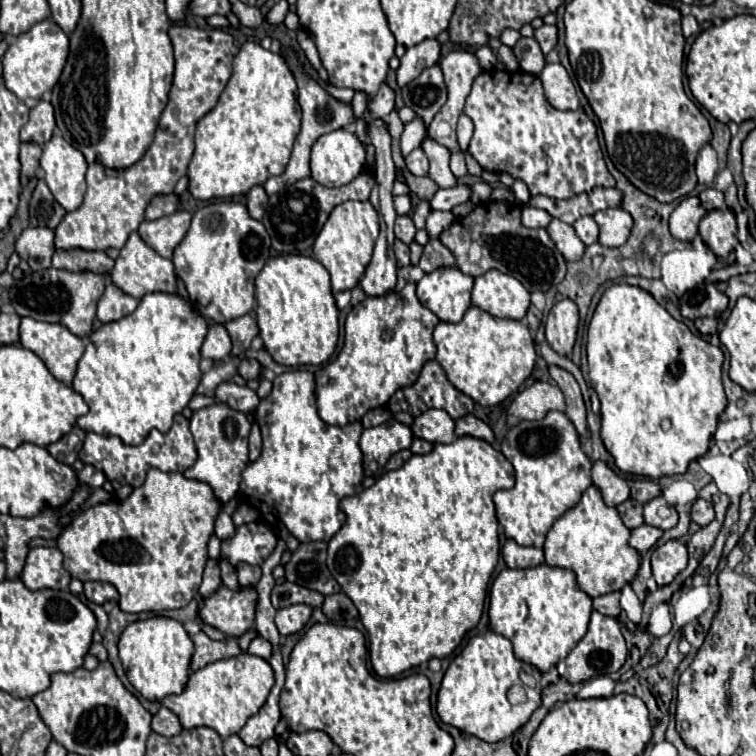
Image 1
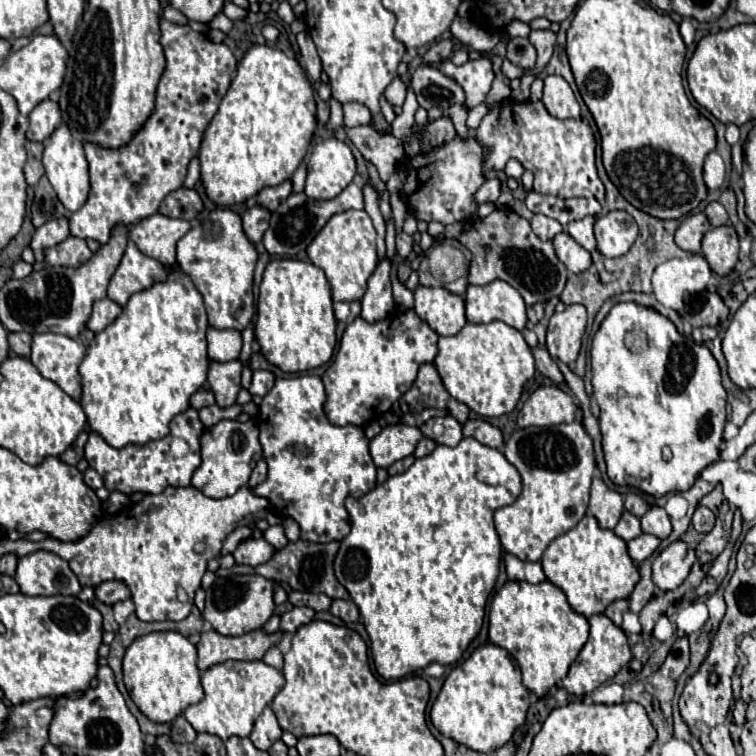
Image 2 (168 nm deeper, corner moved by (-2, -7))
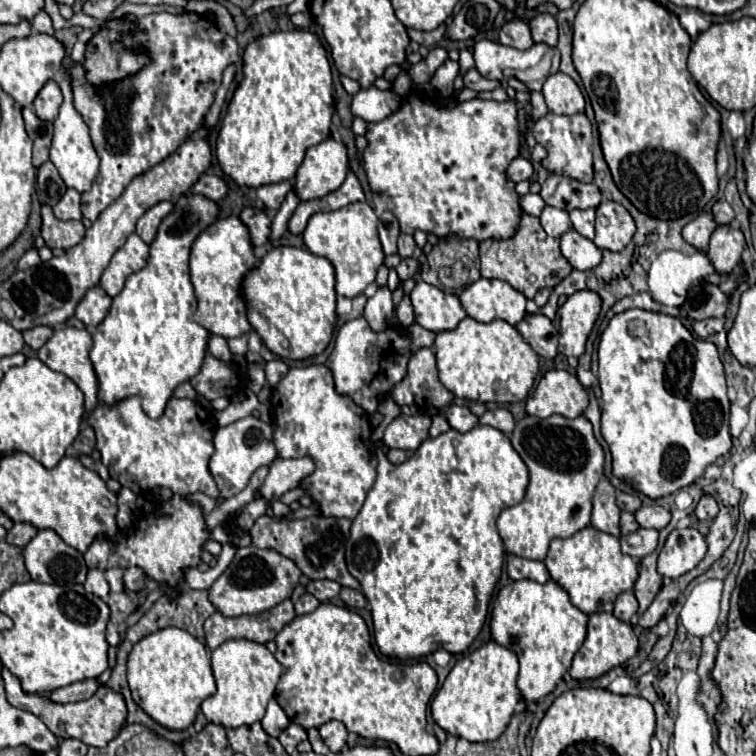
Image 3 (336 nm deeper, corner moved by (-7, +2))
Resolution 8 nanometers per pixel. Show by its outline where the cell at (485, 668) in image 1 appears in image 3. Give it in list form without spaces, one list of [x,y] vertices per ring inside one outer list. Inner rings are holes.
[[[488,641],[452,667],[444,685],[440,687],[430,705],[432,719],[444,731],[456,737],[464,737],[472,743],[494,741],[506,731],[514,715],[514,709],[522,699],[516,679],[518,679],[516,653],[498,645],[496,641]]]

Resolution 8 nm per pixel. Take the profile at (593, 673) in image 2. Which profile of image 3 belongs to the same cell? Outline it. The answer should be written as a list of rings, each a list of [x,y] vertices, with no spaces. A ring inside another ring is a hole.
[[[592,613],[590,621],[588,621],[586,641],[580,647],[580,651],[574,655],[570,675],[572,675],[572,679],[578,679],[578,681],[596,679],[596,677],[608,673],[610,669],[626,663],[632,655],[636,655],[636,651],[638,651],[638,639],[636,639],[630,623],[616,619],[612,613]]]

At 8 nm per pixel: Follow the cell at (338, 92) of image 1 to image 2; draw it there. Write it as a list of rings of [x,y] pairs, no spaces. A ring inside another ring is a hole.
[[[347,102],[347,104],[343,104],[343,112],[345,112],[345,126],[347,126],[347,128],[353,128],[353,126],[369,126],[369,124],[373,124],[371,110],[369,110],[365,104]]]

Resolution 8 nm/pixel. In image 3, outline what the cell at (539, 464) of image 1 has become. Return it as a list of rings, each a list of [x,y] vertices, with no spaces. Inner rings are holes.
[[[526,415],[522,421],[516,423],[516,427],[510,435],[510,441],[530,471],[530,485],[526,489],[524,499],[518,505],[506,507],[500,513],[498,533],[504,541],[504,547],[508,553],[542,561],[546,557],[546,551],[548,551],[548,545],[552,539],[556,539],[556,537],[566,539],[590,523],[592,495],[602,477],[604,451],[592,433],[592,423],[584,415],[580,415],[576,419],[566,419],[562,415],[552,415],[548,419]]]

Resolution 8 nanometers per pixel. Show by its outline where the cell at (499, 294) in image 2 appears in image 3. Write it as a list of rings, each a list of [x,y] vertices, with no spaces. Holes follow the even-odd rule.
[[[478,279],[460,293],[464,311],[482,323],[504,319],[512,325],[526,317],[526,297],[500,279]]]

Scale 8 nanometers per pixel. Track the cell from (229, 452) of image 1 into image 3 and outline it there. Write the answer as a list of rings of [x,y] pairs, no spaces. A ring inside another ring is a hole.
[[[252,415],[238,419],[226,427],[220,427],[214,435],[214,447],[216,447],[216,451],[210,459],[210,473],[218,485],[220,499],[234,497],[236,491],[242,491],[248,485],[252,473],[260,465],[270,465],[278,455],[276,447],[272,443],[272,427]]]

